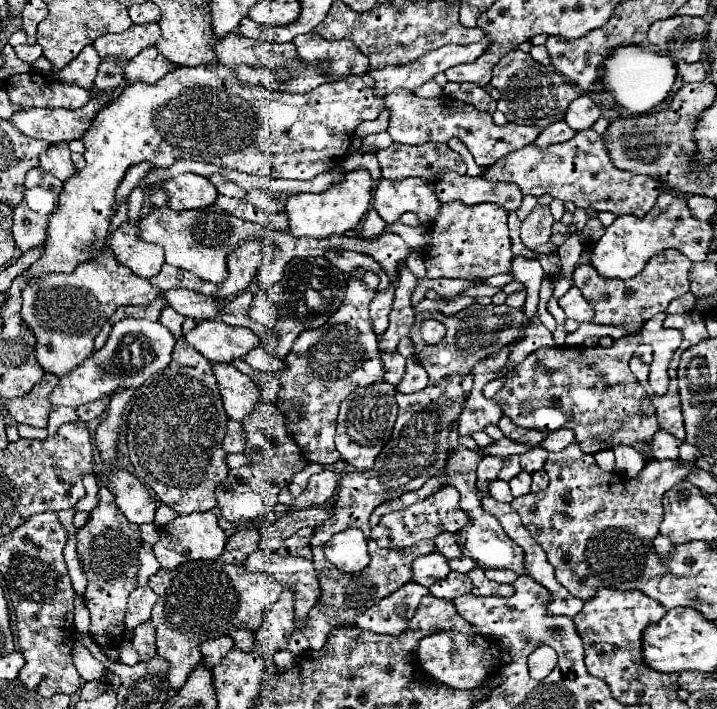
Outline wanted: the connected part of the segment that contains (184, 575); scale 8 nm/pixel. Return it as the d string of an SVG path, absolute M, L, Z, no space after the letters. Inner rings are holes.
M196 560L186 562L174 570L158 570L152 578L148 578L148 586L158 594L158 602L152 608L152 626L156 628L156 654L168 662L168 682L170 688L180 690L188 680L190 672L194 672L200 664L198 644L210 638L220 638L230 630L248 630L254 632L262 622L262 612L272 606L280 594L282 586L270 574L252 574L236 564L220 564L218 560Z

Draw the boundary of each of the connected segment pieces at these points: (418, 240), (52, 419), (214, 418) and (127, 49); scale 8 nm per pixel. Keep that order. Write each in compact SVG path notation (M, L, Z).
M392 222L392 224L386 224L386 230L398 234L416 252L420 252L428 244L428 230L426 230L426 226L412 228L412 226L406 226L406 224L400 224L400 222Z
M56 408L56 410L52 410L50 414L48 414L48 426L46 426L46 430L48 430L48 434L56 434L56 430L62 426L62 424L66 424L66 422L76 422L78 420L78 416L76 416L76 410L74 408Z
M184 336L176 342L172 352L172 362L162 372L154 374L136 394L130 416L128 416L128 432L126 442L130 450L130 462L134 466L136 476L150 486L150 490L178 514L192 514L192 512L206 512L216 506L214 488L224 482L228 468L226 468L226 454L222 450L224 430L226 430L228 416L224 414L220 402L220 388L216 386L216 378L212 378L210 362L190 350Z
M134 24L122 34L104 34L92 42L96 48L100 60L106 58L120 58L120 60L132 60L136 54L140 54L142 48L156 44L160 38L160 26L158 24Z

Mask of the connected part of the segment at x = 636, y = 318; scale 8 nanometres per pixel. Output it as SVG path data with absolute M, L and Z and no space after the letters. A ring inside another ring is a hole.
M668 248L656 254L646 264L646 268L630 280L608 282L606 278L600 278L600 274L596 274L596 270L592 270L590 264L580 264L576 266L574 272L574 286L580 288L586 302L594 308L594 318L592 318L594 324L608 324L608 326L618 326L618 328L628 328L632 332L638 332L644 326L644 322L648 322L652 316L660 312L666 312L668 304L674 298L690 290L690 280L688 280L690 266L692 262L684 258L684 254Z

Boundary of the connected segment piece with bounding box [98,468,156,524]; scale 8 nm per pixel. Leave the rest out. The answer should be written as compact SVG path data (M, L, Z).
M112 468L112 472L102 472L98 477L104 482L107 488L112 490L116 498L116 506L124 512L124 516L130 522L144 524L154 520L156 502L150 494L150 490L130 472Z

